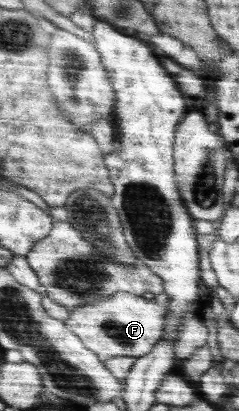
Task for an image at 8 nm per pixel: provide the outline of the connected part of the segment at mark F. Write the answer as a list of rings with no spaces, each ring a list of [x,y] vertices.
[[[120,292],[71,309],[64,324],[104,363],[113,357],[139,359],[147,355],[164,338],[164,317],[167,314],[168,307],[158,305],[152,296]]]

